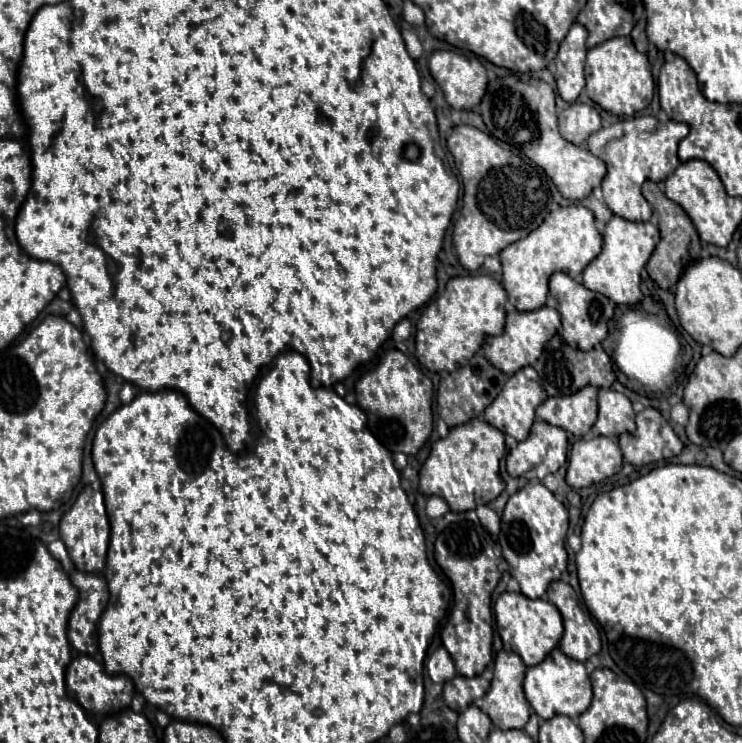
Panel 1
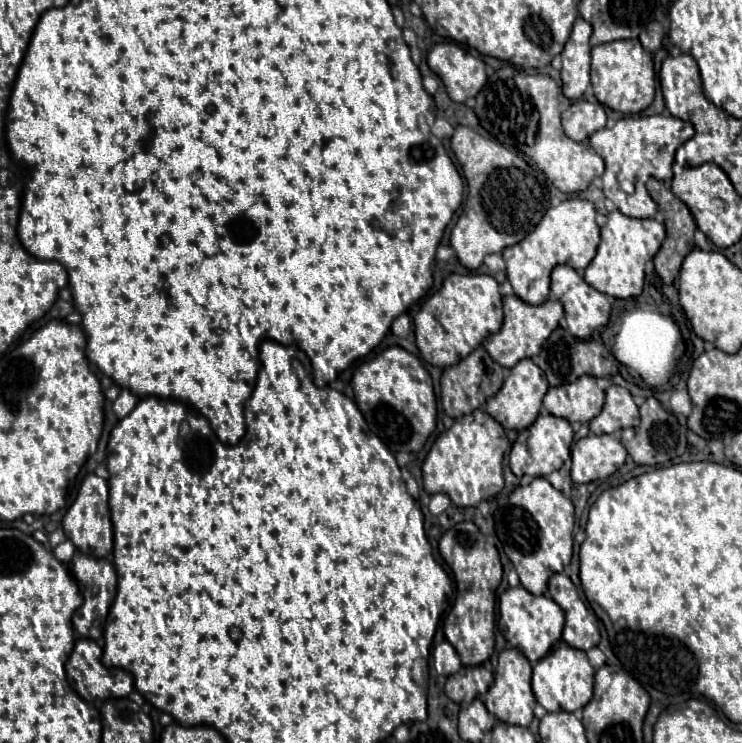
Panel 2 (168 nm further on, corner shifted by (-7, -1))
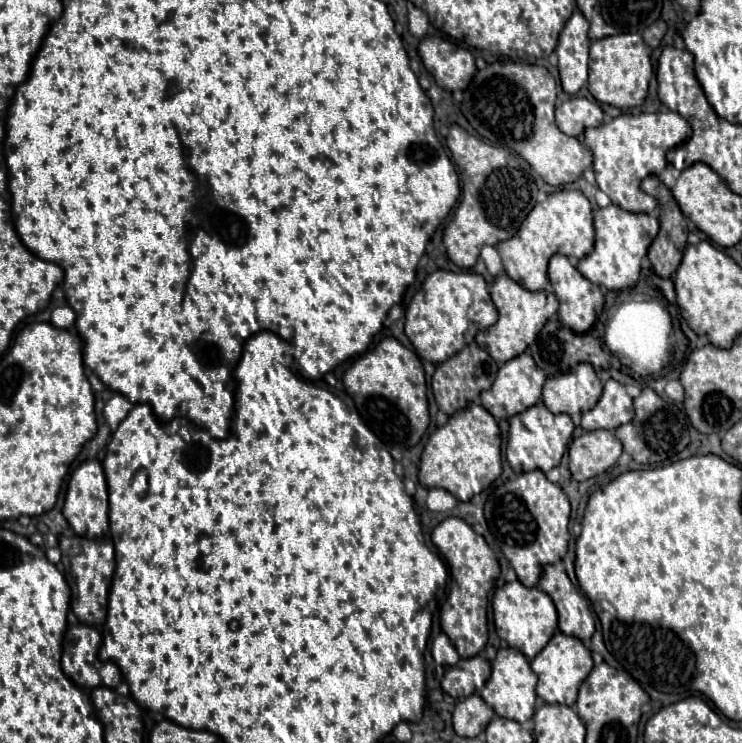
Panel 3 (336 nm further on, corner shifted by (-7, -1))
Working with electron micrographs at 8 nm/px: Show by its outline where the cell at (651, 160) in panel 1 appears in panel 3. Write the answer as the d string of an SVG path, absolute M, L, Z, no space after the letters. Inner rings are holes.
M642 113L642 115L620 115L610 123L588 129L584 143L594 153L594 173L598 187L610 197L610 201L632 213L652 213L658 203L654 197L640 189L640 181L648 175L658 175L666 169L668 149L680 145L692 135L686 119L668 113Z

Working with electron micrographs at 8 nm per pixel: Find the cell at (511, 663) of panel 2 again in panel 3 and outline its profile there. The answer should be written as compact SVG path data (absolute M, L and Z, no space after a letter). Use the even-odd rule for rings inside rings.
M504 647L504 649L498 649L496 659L492 661L492 675L490 675L488 683L484 685L484 689L480 691L480 695L488 703L488 707L492 707L500 717L524 723L524 721L532 719L532 715L534 715L536 681L538 681L538 677L530 669L530 661L526 659L526 655L512 647Z

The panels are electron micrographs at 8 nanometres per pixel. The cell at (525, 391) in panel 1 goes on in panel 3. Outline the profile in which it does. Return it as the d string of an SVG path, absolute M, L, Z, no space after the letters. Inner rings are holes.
M524 353L524 355L518 355L516 359L510 359L508 363L504 363L498 371L498 377L492 385L490 391L484 391L480 395L480 401L482 401L482 407L486 411L490 411L496 419L510 419L530 407L534 407L536 403L540 403L540 395L542 395L542 387L544 387L544 381L546 381L546 375L544 371L540 371L534 363L534 359Z

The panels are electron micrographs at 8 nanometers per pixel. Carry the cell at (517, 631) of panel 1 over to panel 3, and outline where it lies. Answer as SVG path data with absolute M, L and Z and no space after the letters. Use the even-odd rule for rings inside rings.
M520 581L506 583L504 587L496 589L492 597L492 611L498 637L504 639L510 647L522 651L528 659L534 659L558 629L558 615L552 599L548 599L548 595L544 595L544 591L538 587L528 589Z

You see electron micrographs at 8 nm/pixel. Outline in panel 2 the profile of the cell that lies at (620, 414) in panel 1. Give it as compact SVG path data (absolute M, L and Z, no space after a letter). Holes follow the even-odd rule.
M610 385L606 389L606 403L596 415L588 427L594 435L604 435L604 433L616 433L626 427L638 427L640 425L640 415L638 407L632 401L632 395L628 389Z

